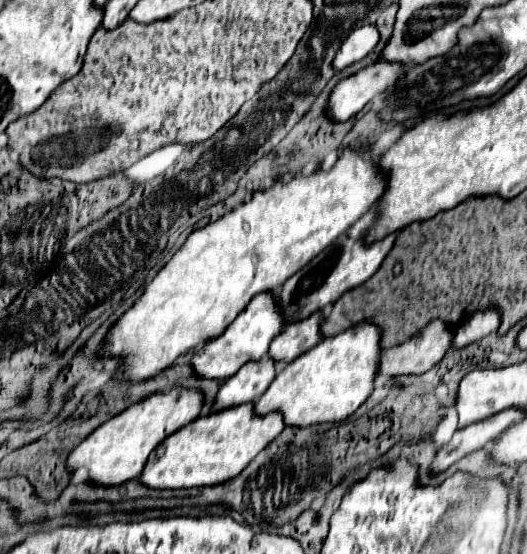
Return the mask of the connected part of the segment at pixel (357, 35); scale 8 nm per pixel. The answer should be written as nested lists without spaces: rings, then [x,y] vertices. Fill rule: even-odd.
[[[365,24],[355,28],[339,46],[335,58],[333,58],[333,70],[341,72],[347,66],[363,60],[379,42],[379,32],[375,26]]]

